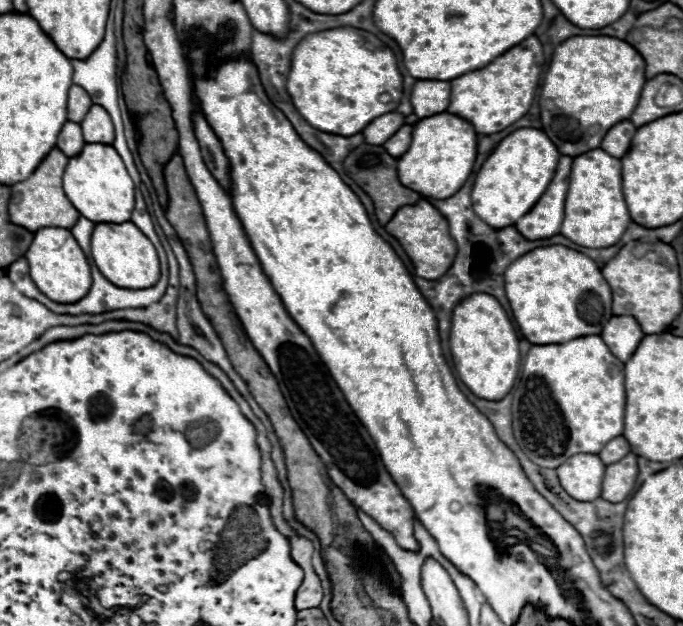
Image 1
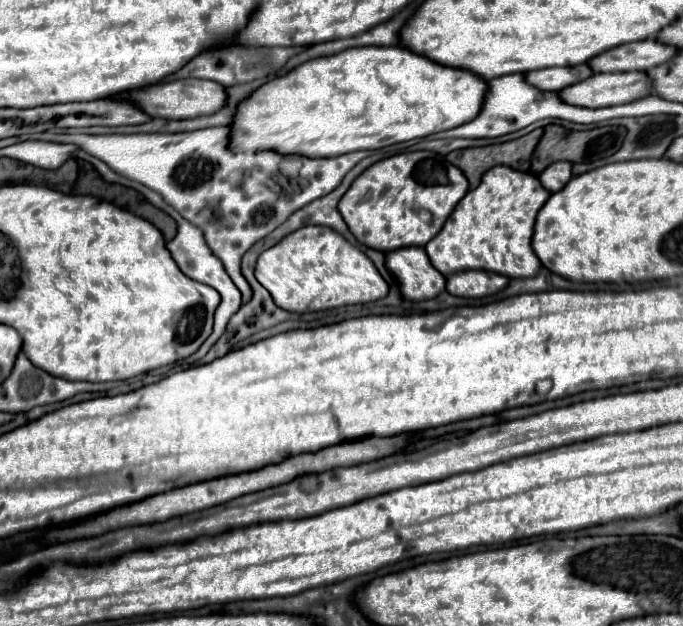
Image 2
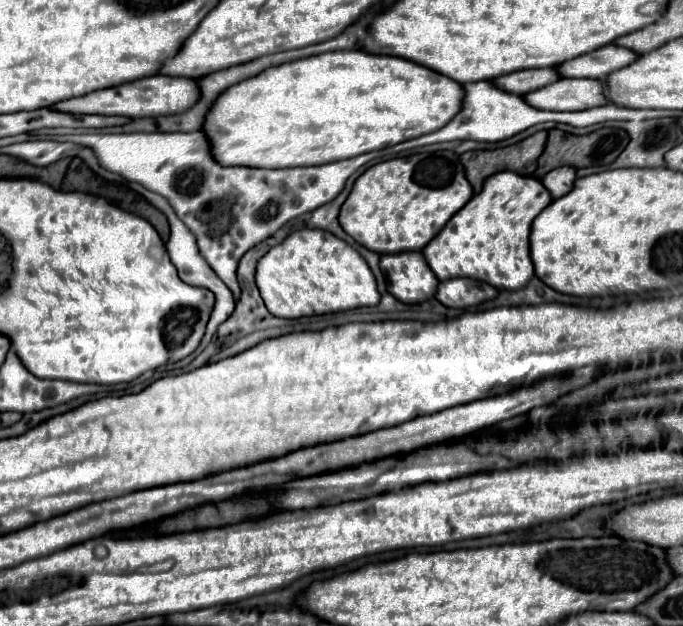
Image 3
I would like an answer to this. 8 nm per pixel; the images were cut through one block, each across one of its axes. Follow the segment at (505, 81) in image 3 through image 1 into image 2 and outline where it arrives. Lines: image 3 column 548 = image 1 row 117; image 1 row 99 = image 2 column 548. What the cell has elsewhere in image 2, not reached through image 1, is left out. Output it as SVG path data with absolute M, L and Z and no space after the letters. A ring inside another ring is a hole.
M578 64L578 66L570 66L570 68L544 68L544 70L534 70L528 72L526 78L530 78L530 82L534 82L534 86L538 86L540 90L564 90L572 84L578 84L586 78L590 78L594 74L594 70L588 64Z

